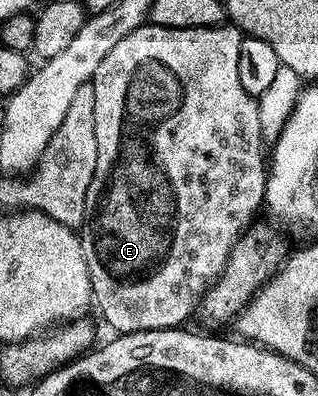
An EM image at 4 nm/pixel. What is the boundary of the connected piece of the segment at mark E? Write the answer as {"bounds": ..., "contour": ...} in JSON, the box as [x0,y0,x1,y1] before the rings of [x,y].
{"bounds":[78,24,268,334],"contour":[[[145,24],[130,32],[106,56],[94,72],[91,84],[94,88],[94,131],[97,141],[97,167],[86,192],[85,216],[78,237],[86,256],[86,268],[92,281],[92,297],[95,309],[100,309],[106,325],[116,334],[139,330],[166,330],[179,327],[197,309],[204,293],[224,271],[227,258],[245,231],[253,225],[255,214],[264,206],[264,185],[268,182],[266,154],[260,151],[262,137],[259,126],[257,99],[242,88],[238,77],[238,48],[241,33],[231,24],[218,26],[183,26],[170,28]]]}

